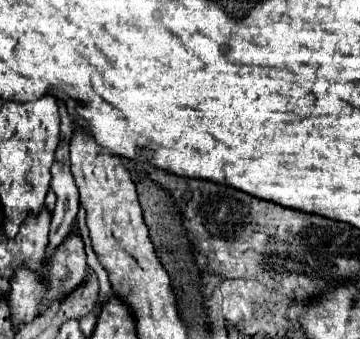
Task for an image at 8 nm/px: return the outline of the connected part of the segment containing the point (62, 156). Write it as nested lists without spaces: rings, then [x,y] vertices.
[[[60,102],[60,146],[56,150],[56,160],[52,164],[52,190],[56,192],[56,208],[52,212],[52,226],[50,226],[50,244],[46,250],[46,256],[50,258],[52,250],[64,240],[64,236],[72,230],[72,222],[78,214],[78,188],[74,184],[74,178],[70,174],[68,164],[68,144],[72,138],[72,116],[66,104]]]

